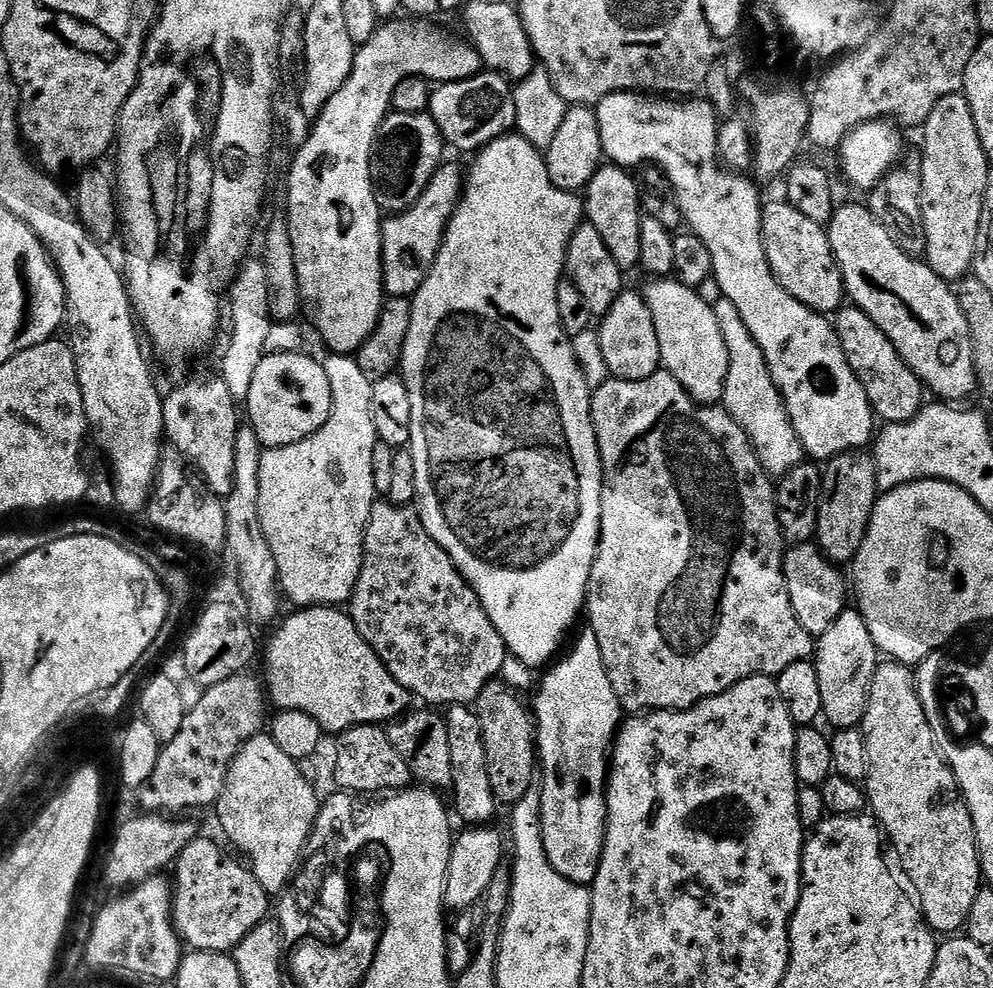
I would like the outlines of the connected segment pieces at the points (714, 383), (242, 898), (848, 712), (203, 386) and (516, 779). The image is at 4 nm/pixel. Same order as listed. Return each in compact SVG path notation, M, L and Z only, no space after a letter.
M656 278L651 281L652 285L648 289L643 289L642 295L650 306L650 314L654 318L654 330L658 330L658 350L660 351L660 363L663 371L669 372L674 378L678 378L678 382L690 394L690 398L701 406L716 406L723 401L724 387L726 386L726 374L730 366L730 354L726 350L726 338L722 338L722 329L718 326L718 318L716 317L716 309L706 302L702 302L697 289L690 286L682 286L674 278Z
M203 838L194 839L190 842L190 846L186 846L186 850L182 850L174 865L176 880L174 876L172 923L176 925L181 941L189 949L198 952L231 953L238 946L238 942L242 942L242 938L246 938L246 934L254 930L254 926L258 926L270 916L268 912L270 893L262 886L262 882L258 882L251 867L237 859L223 843L221 844L215 844L214 841L203 840Z
M845 610L840 617L818 637L814 644L814 663L818 670L818 686L822 686L822 716L829 720L833 729L855 728L864 719L864 711L868 705L868 692L872 688L872 679L878 667L878 649L874 638L870 638L870 630L859 610Z
M216 374L186 381L181 388L167 393L164 402L164 430L171 447L173 444L181 452L179 455L204 475L203 483L221 498L230 494L234 478L234 442L238 427L236 409L238 403L231 396L229 387Z
M497 678L484 687L482 694L478 694L474 705L482 722L482 742L486 742L486 766L490 770L490 786L496 795L497 805L500 806L517 804L538 776L534 720L519 698L521 697L510 690L502 679Z

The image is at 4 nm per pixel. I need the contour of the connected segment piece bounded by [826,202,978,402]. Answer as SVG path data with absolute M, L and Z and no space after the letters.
M847 202L837 207L831 222L826 225L828 241L844 279L847 299L863 312L890 338L894 350L902 354L906 366L919 378L933 397L944 402L964 402L968 395L977 391L976 367L972 361L970 326L962 314L959 295L950 289L949 281L942 279L923 259L902 251L898 242L872 216L863 203Z

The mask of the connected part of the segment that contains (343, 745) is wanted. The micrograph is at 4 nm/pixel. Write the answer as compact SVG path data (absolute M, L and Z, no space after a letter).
M359 724L339 733L335 740L336 765L332 768L332 776L336 779L337 789L353 794L384 794L389 790L403 790L413 783L402 754L394 750L387 731L381 725Z

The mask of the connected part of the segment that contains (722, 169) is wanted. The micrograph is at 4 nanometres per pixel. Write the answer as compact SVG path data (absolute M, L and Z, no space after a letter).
M616 92L599 101L595 110L604 155L611 163L629 170L636 170L639 164L655 166L668 179L684 216L684 224L706 242L706 250L710 250L710 258L714 258L712 274L721 286L723 299L738 306L746 330L754 334L754 342L758 342L766 358L805 453L809 457L817 456L812 457L817 461L827 462L844 452L867 449L874 440L874 413L866 398L866 390L862 390L854 370L850 370L850 362L846 362L833 321L827 315L810 311L777 282L764 249L760 192L747 180L747 175L737 174L722 163L716 112L706 99L692 99L696 98L653 98L648 94Z

